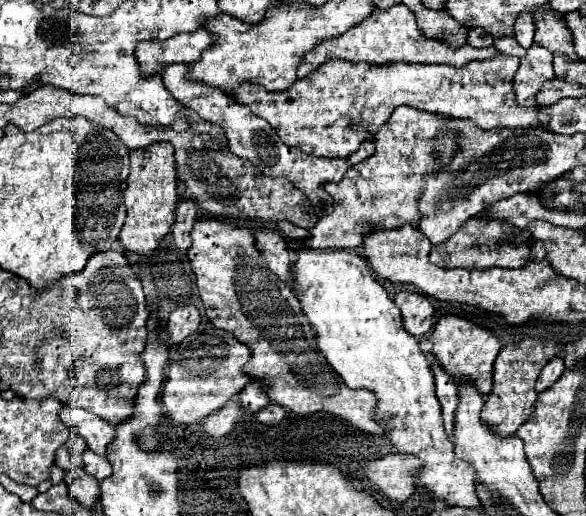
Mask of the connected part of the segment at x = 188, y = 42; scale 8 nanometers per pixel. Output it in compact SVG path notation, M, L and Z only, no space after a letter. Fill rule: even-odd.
M200 28L190 34L176 34L168 40L146 40L136 46L136 60L144 74L160 74L162 64L186 62L192 64L200 58L208 46L212 46L214 36Z

